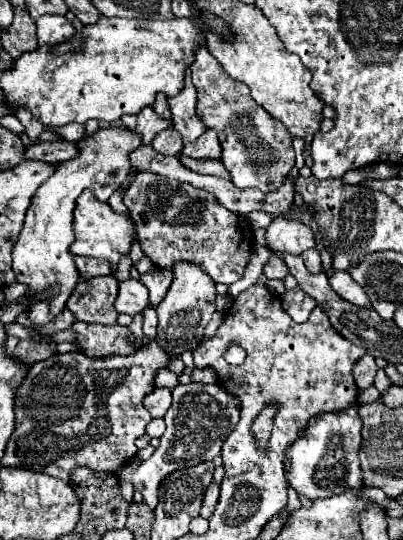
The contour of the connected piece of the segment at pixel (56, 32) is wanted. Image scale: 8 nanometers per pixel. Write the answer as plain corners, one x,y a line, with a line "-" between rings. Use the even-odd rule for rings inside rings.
41,16
37,20
37,38
39,46
43,44
61,44
75,34
75,28
65,16

